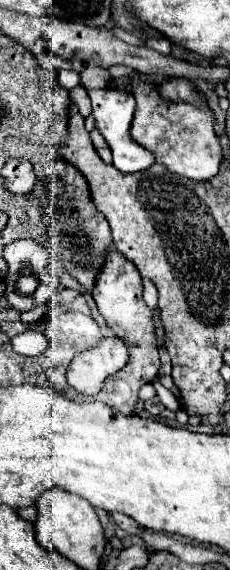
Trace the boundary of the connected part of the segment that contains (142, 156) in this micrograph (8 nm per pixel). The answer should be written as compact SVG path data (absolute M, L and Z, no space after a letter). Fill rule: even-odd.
M110 88L104 90L90 90L88 92L90 100L92 100L92 114L96 118L96 128L100 130L100 134L106 138L112 156L114 156L114 166L124 172L124 174L134 174L134 172L142 172L146 168L150 168L154 164L154 156L150 156L150 152L146 152L144 148L138 148L138 144L134 144L134 140L130 140L130 122L134 116L134 96L130 92L116 92Z

